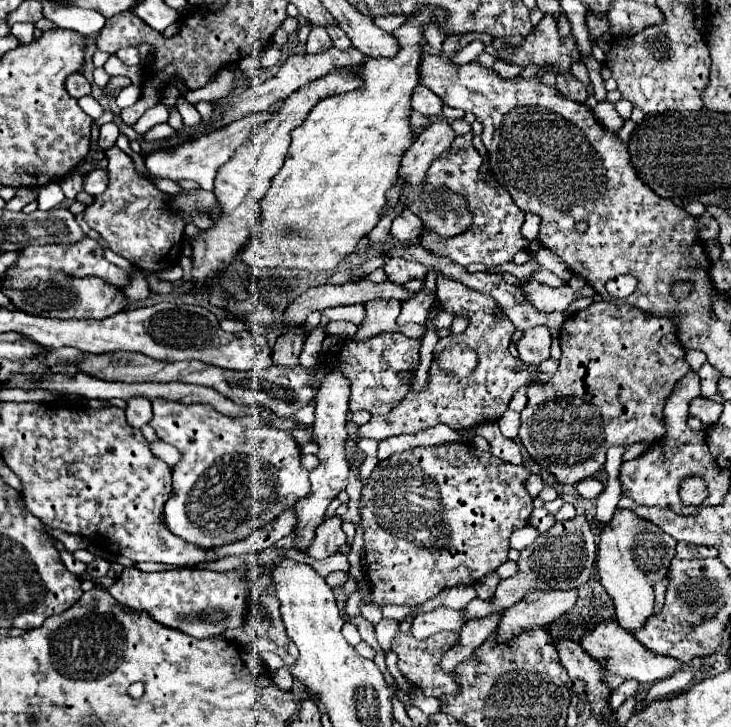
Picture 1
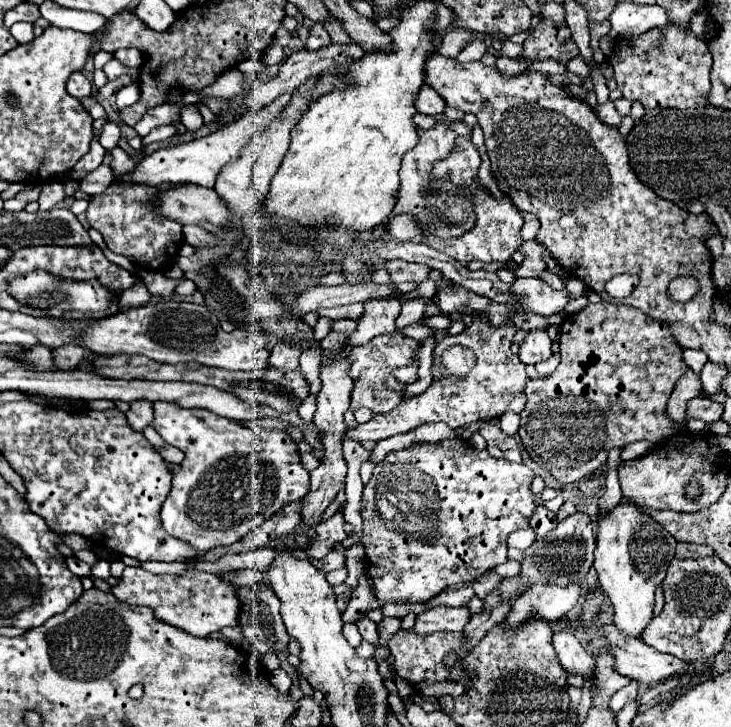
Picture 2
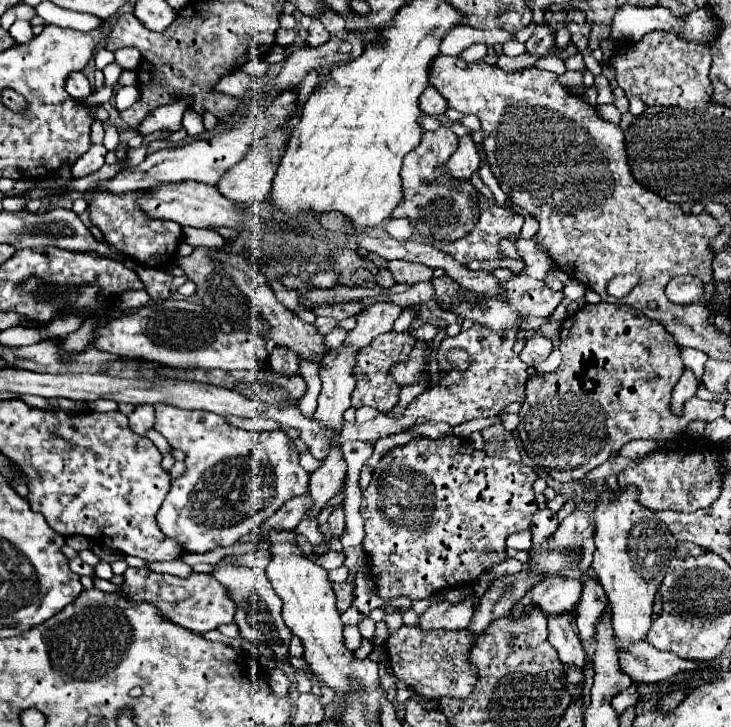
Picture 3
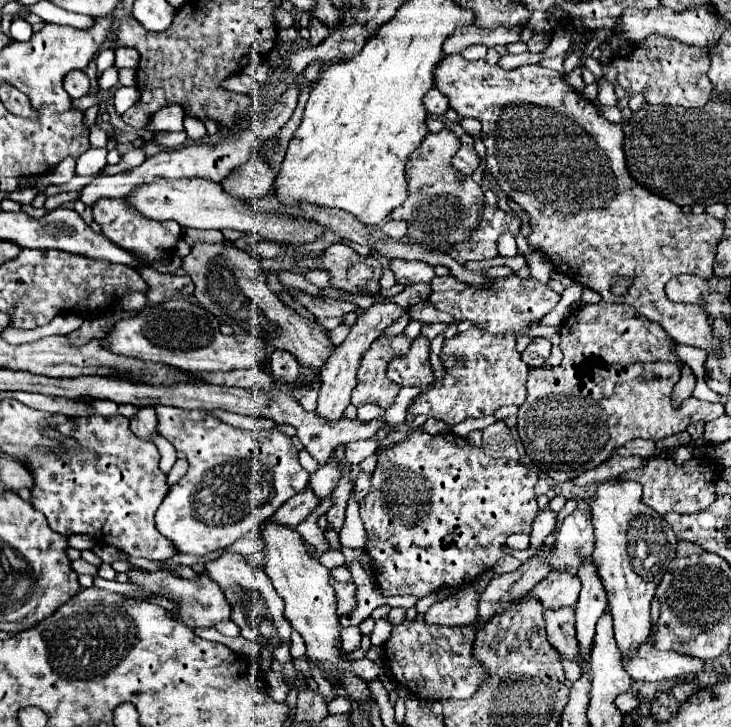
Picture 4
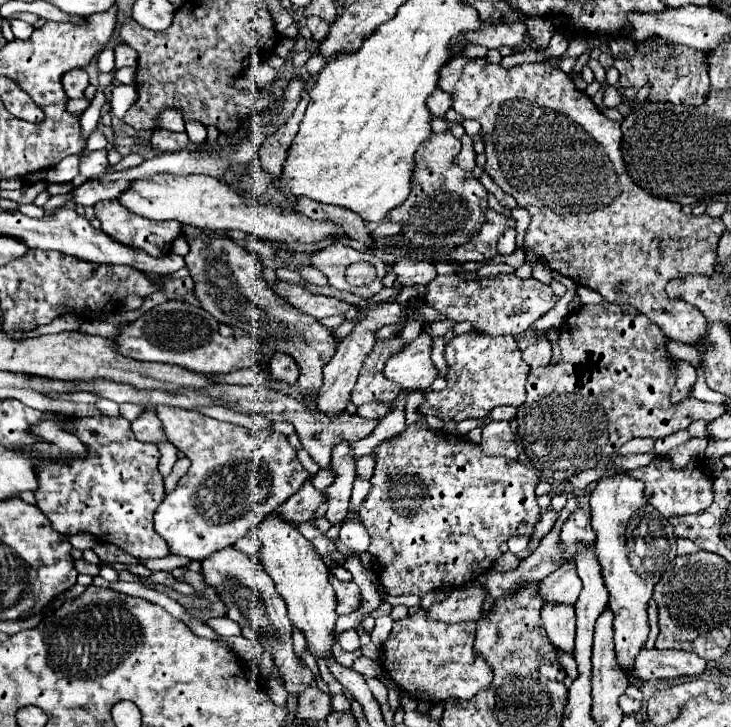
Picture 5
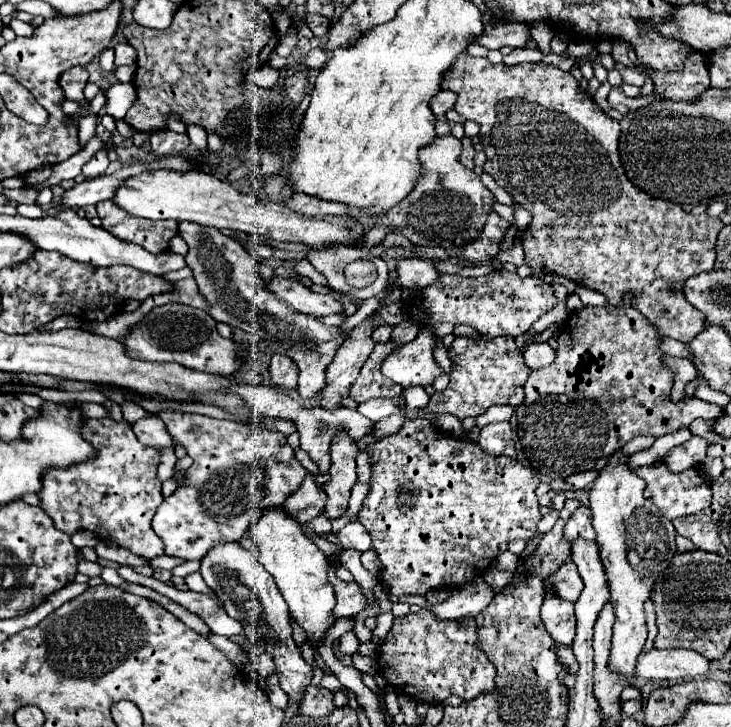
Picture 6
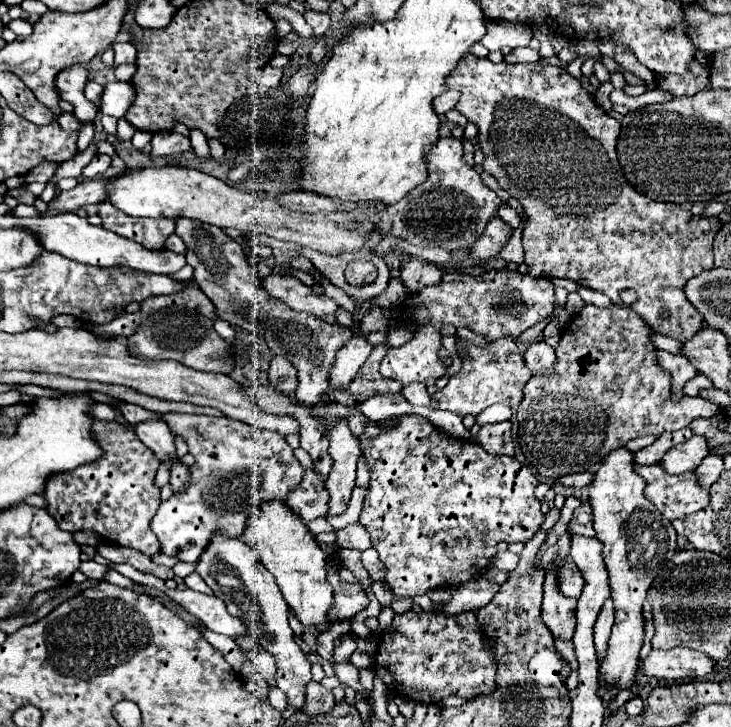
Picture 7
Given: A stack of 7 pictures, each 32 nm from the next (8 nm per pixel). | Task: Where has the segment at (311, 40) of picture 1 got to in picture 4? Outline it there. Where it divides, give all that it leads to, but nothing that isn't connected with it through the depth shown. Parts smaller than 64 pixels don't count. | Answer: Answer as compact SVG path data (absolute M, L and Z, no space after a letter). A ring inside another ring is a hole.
M312 18L312 20L310 20L308 30L310 30L310 42L312 42L314 46L320 44L320 42L324 42L330 34L330 31L324 27L324 24L322 24L318 18Z

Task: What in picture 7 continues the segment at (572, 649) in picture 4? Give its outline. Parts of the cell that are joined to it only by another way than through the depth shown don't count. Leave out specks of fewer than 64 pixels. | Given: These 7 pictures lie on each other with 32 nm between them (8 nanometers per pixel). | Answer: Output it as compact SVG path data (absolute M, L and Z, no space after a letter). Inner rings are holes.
M556 560L546 570L544 580L544 602L542 602L542 620L558 640L572 640L572 632L576 626L576 600L566 598L558 588L558 570L566 564L566 560Z

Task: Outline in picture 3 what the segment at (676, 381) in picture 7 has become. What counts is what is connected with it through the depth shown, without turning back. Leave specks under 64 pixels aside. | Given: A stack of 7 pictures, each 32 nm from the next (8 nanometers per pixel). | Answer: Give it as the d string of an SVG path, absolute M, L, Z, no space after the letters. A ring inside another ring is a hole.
M686 368L684 374L682 374L682 378L676 382L676 386L674 386L674 390L672 390L672 400L670 400L672 414L680 416L680 412L684 410L684 402L690 400L690 398L696 394L698 384L700 384L700 382L698 382L698 378L694 376L694 372L692 372L690 368Z

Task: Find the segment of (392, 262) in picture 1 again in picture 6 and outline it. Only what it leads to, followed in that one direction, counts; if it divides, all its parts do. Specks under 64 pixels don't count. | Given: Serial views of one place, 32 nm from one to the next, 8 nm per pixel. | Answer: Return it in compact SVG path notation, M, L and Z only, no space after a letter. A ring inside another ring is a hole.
M402 258L396 266L396 272L398 272L396 282L402 288L414 288L414 290L426 288L440 276L430 260L420 258Z

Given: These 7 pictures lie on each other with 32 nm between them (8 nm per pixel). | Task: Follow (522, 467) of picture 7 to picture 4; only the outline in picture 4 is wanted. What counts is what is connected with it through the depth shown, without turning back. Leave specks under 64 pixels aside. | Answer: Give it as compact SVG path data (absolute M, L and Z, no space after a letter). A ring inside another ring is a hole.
M414 430L406 442L400 442L400 444L394 444L394 446L382 450L380 456L378 456L378 466L376 466L376 470L372 474L372 488L364 496L364 500L360 504L360 516L364 520L366 534L368 534L366 552L372 558L372 570L374 570L374 576L376 576L380 594L382 596L410 594L410 596L416 596L416 598L424 598L424 596L428 596L428 594L432 594L432 592L436 592L436 590L440 590L444 586L460 588L464 584L474 582L482 572L490 570L502 558L502 554L504 554L502 550L504 550L506 538L510 534L518 534L518 532L530 534L534 516L538 514L538 504L536 504L536 494L534 494L534 484L536 482L538 482L538 474L532 472L530 468L526 468L524 464L514 462L514 460L508 460L508 458L490 458L480 448L470 446L464 438L460 438L456 434L450 434L450 432L448 434L440 434L440 436L430 436L426 432ZM388 500L398 500L398 518L390 514Z

